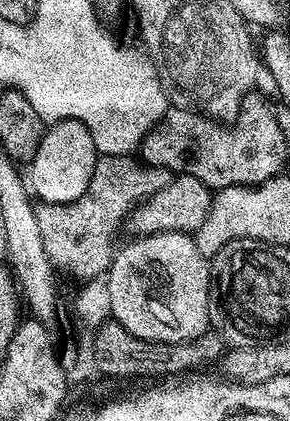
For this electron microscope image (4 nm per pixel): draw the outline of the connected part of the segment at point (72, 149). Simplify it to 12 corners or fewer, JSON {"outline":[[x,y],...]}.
{"outline":[[55,120],[27,164],[40,203],[86,193],[96,139],[82,121]]}

